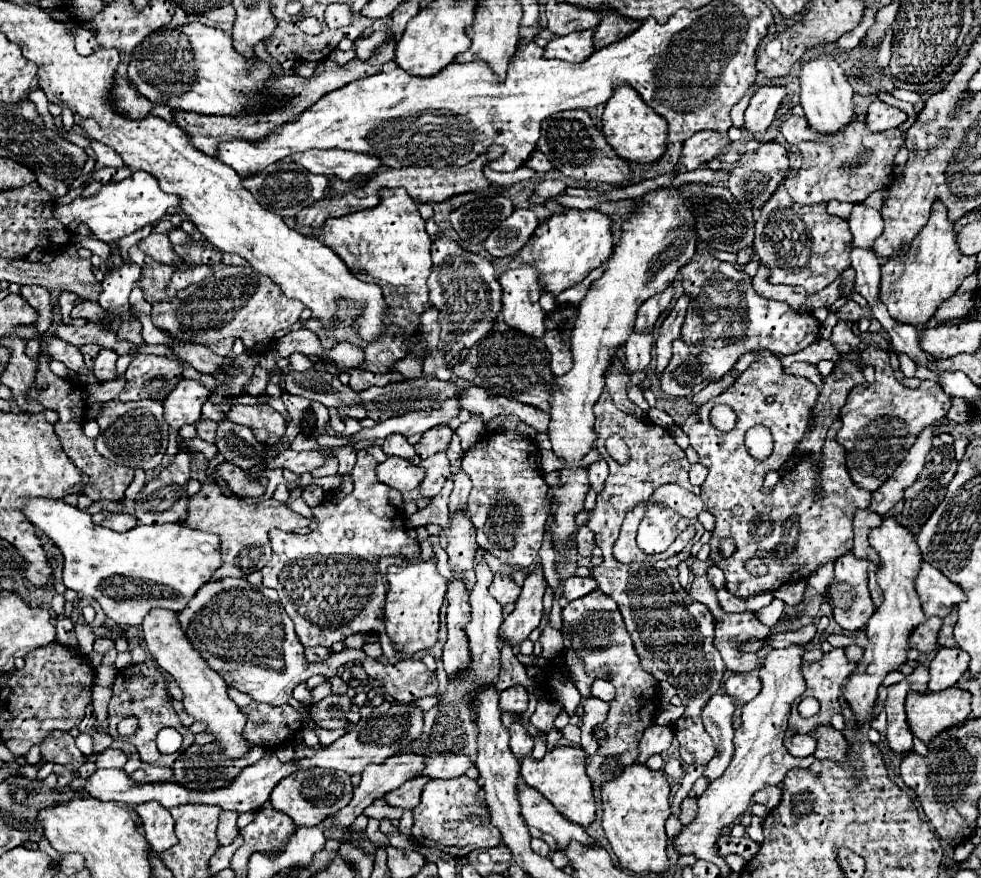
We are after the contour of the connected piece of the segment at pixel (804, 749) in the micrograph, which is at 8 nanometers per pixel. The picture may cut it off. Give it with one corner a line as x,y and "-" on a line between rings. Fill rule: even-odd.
796,733
796,735
792,735
792,737
788,737
788,739
784,741
784,747
786,747
788,753
794,755
794,757
808,757
808,755
812,755
814,749
816,749
816,741
814,741
810,735
800,735
800,733

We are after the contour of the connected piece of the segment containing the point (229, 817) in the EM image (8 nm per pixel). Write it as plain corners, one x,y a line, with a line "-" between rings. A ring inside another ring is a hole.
224,811
220,815
220,825
218,825
218,833
216,833
220,845
230,845
234,841
234,837
238,835
236,819
238,819
236,811

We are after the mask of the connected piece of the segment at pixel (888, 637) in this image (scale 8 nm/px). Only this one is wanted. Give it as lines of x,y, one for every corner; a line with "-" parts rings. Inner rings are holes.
886,517
878,529
870,531
870,545
882,559
882,565
876,573
878,573
878,585
884,591
884,603
876,609
876,613
868,621
866,627
868,645
864,647
864,655
858,661
858,671
854,671
848,677
844,689
844,699
852,707
858,727
874,719
874,707
878,701
878,689
882,687
882,681
886,679
888,673
900,671
900,667
908,661
906,657
906,651
910,649
908,637
918,625
926,621
922,603
914,587
914,579
922,565
922,555
916,545
916,539
910,537
910,533
906,533
906,529
902,529
894,517

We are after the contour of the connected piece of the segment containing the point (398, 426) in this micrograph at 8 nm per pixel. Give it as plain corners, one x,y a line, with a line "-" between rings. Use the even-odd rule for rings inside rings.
452,397
448,401
444,401
438,409
418,409
418,411
408,411
400,417
392,417
390,421
384,421
384,423
378,423
376,427
372,429
362,429
360,433
356,433
352,437
352,443
354,441
360,441
360,439
378,439
378,437
388,437
392,433
402,433
406,437
414,435
414,433
426,433
428,429
432,427
438,427
438,425
448,425
452,417
458,417
458,413
462,411
460,403
458,403
458,397

